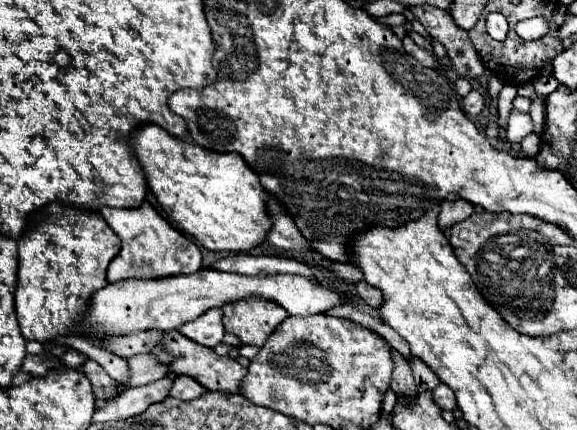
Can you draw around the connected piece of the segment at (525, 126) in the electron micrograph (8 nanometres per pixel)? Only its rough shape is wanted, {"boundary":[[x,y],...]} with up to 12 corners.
{"boundary":[[511,110],[507,140],[521,142],[533,132],[531,116]]}

